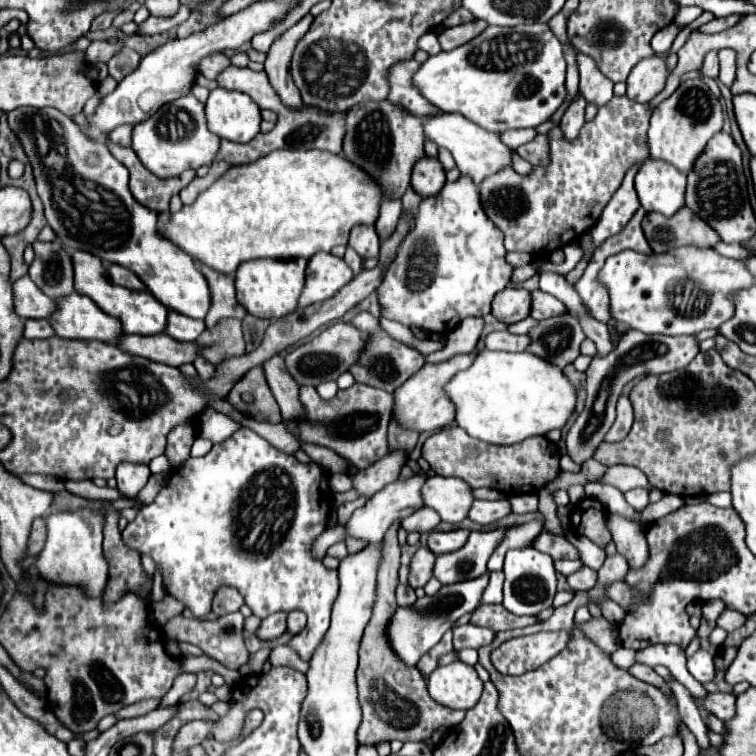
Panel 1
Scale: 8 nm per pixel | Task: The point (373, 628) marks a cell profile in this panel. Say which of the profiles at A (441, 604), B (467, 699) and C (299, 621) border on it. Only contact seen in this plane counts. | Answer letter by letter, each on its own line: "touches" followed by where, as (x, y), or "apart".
A: touches (395, 654)
B: touches (437, 701)
C: apart

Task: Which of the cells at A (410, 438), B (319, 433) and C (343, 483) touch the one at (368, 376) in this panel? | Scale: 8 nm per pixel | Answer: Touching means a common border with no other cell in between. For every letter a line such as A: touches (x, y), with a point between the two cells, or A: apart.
A: apart
B: touches (374, 387)
C: apart

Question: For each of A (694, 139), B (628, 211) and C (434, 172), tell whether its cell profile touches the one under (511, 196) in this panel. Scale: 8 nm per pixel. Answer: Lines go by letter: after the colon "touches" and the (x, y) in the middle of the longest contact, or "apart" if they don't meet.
A: touches (646, 133)
B: touches (611, 197)
C: apart

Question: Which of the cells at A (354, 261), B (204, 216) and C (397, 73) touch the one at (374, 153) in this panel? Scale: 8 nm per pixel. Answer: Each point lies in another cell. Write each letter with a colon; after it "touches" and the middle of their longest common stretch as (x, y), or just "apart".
A: apart
B: touches (365, 173)
C: touches (403, 108)

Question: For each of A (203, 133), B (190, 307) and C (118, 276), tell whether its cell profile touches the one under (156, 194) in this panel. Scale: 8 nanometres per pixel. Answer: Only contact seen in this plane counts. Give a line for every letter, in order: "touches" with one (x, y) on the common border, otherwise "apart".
A: touches (154, 173)
B: touches (128, 181)
C: apart

